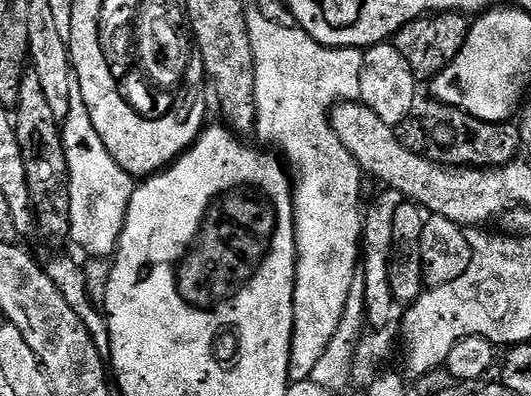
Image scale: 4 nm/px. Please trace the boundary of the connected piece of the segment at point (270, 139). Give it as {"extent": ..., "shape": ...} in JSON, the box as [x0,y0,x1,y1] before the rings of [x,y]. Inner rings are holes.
{"extent":[246,17,361,380],"shape":[[[260,17],[246,20],[247,36],[251,39],[251,62],[255,69],[254,134],[259,135],[261,142],[272,143],[276,147],[274,150],[289,168],[289,175],[293,180],[295,299],[291,321],[289,375],[292,380],[310,380],[317,360],[321,358],[342,321],[350,285],[357,274],[357,258],[361,253],[359,183],[347,176],[358,176],[360,169],[337,141],[332,142],[329,118],[333,101],[354,100],[359,92],[361,51],[358,47],[322,47],[313,42],[299,26],[285,26],[282,22],[267,23]]]}

